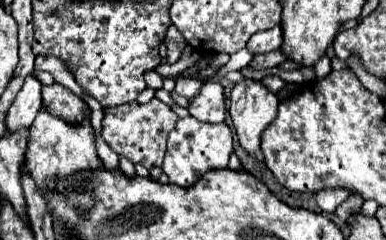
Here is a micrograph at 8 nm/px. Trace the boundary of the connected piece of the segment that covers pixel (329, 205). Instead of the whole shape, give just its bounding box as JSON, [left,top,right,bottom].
[316,189,346,213]

